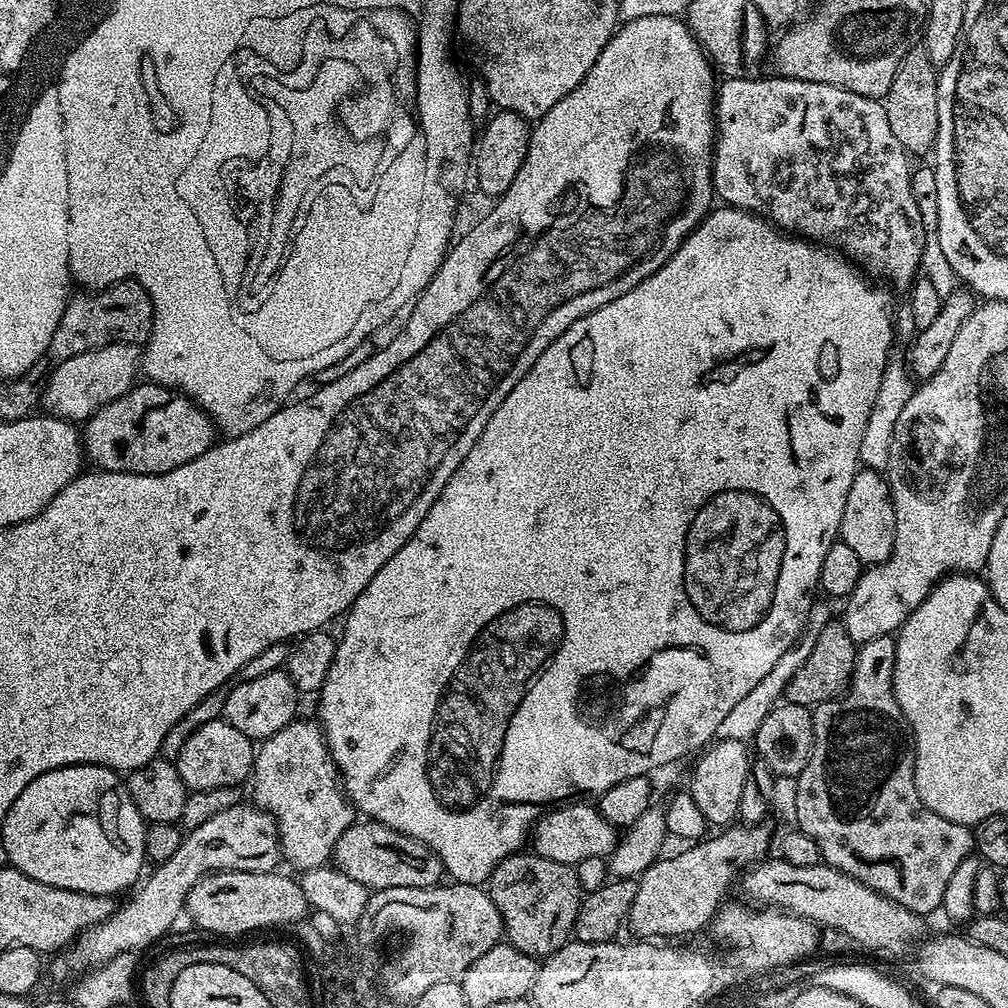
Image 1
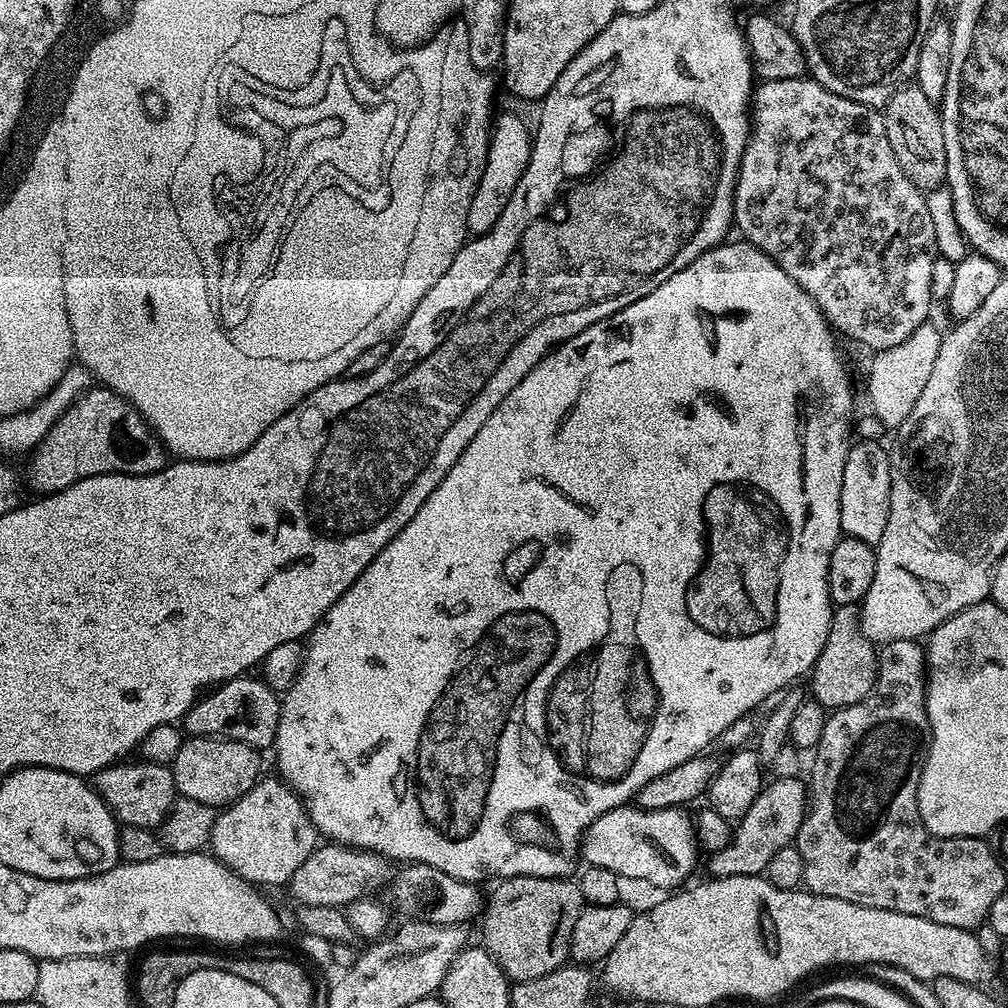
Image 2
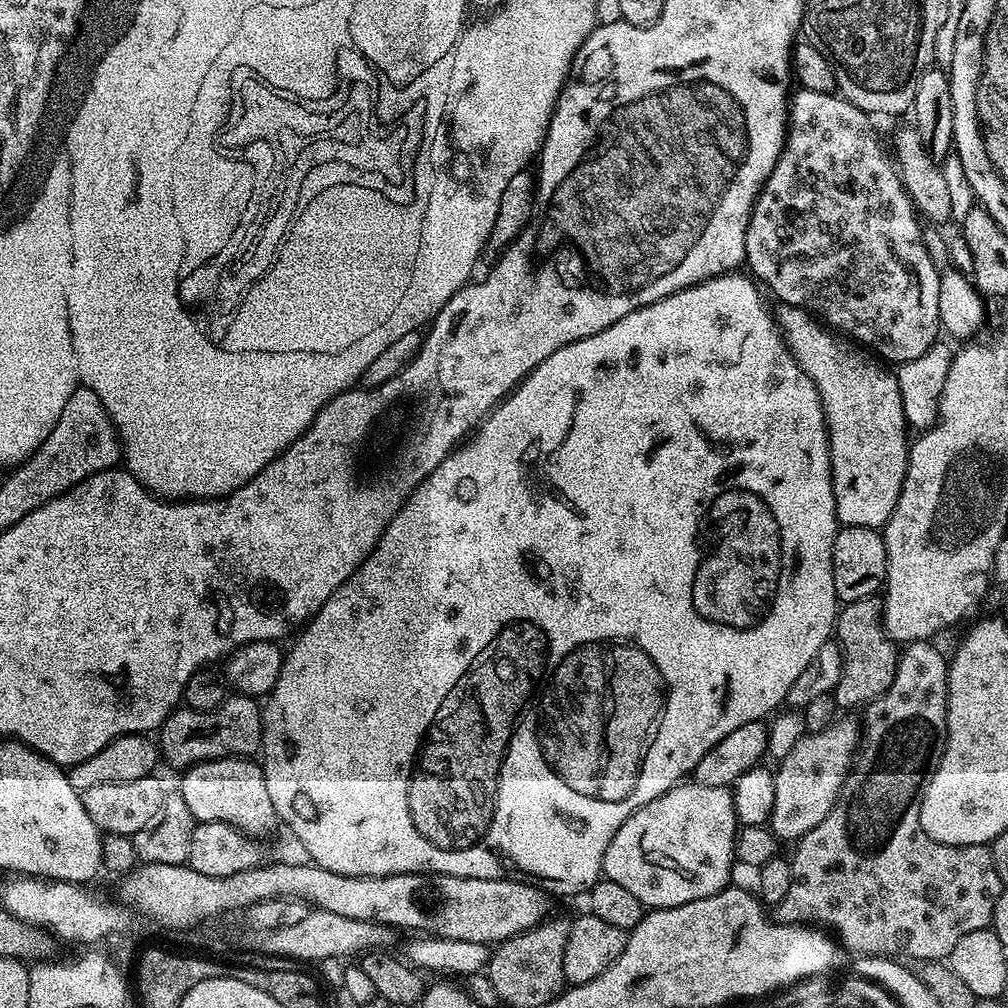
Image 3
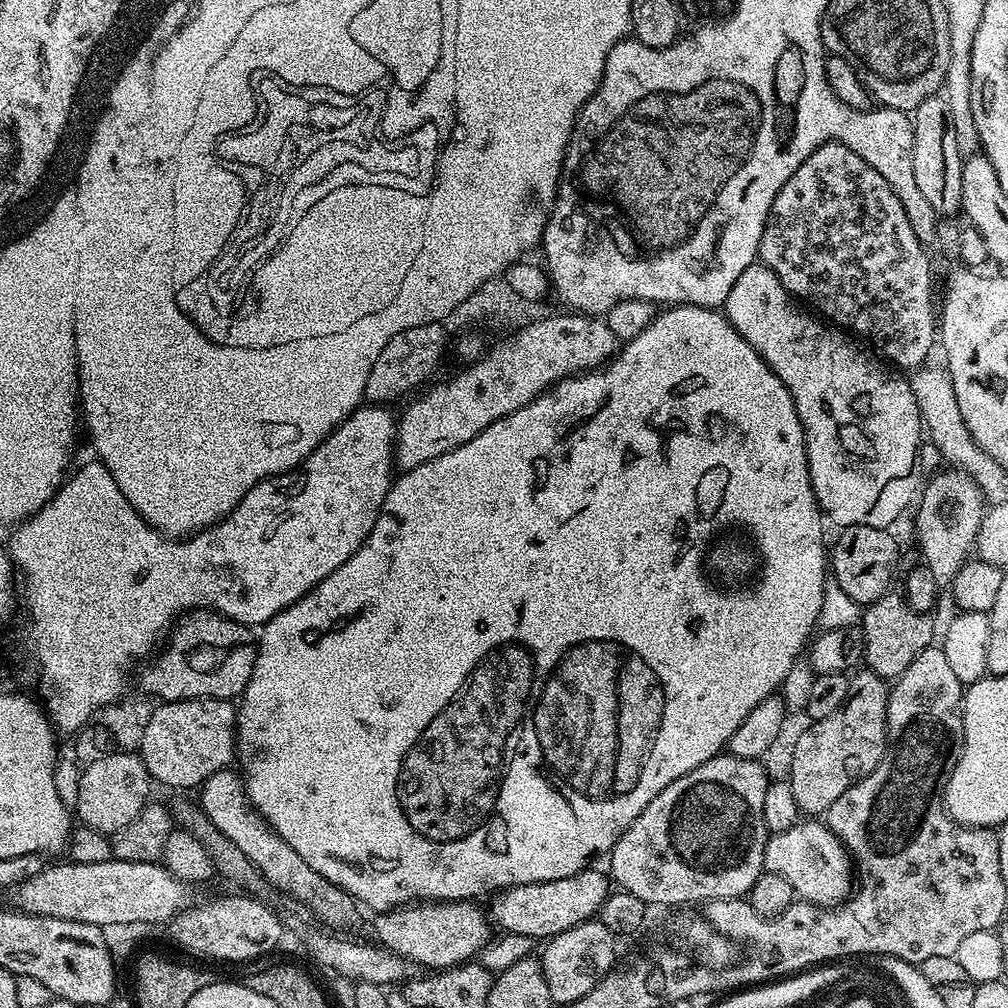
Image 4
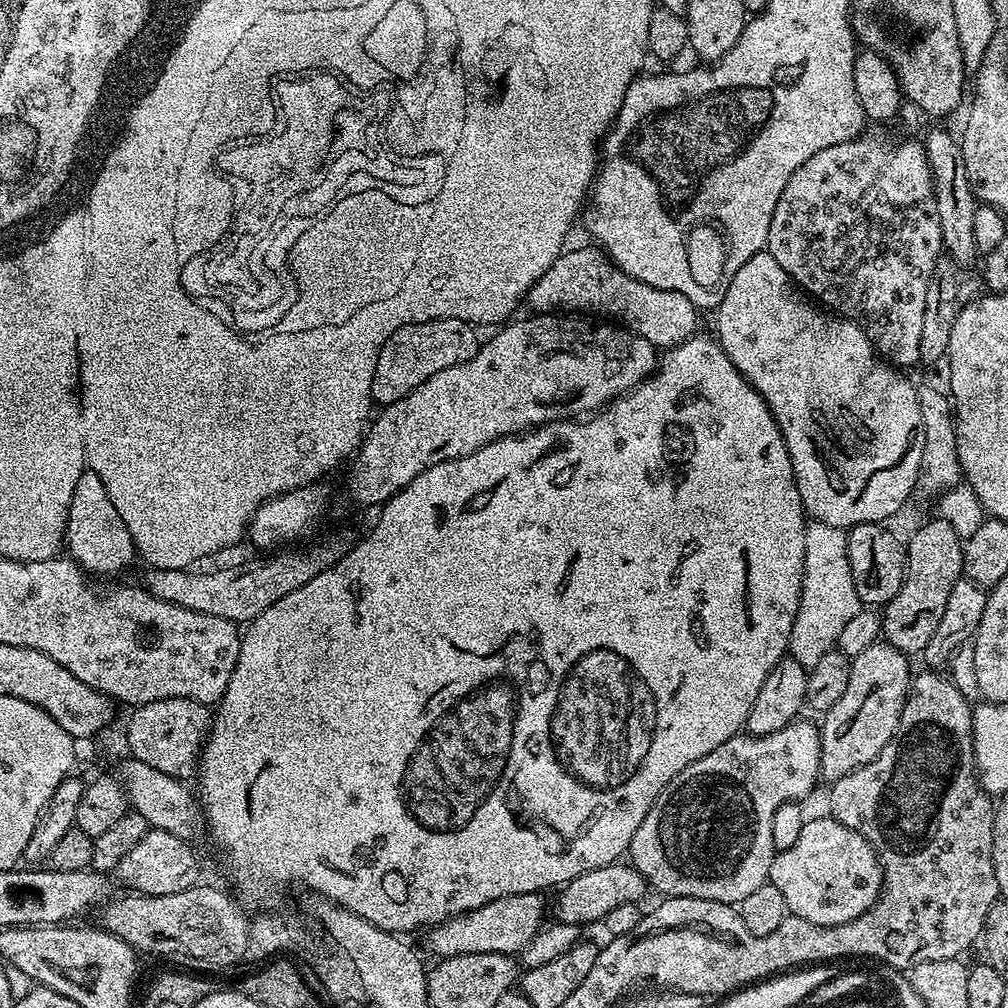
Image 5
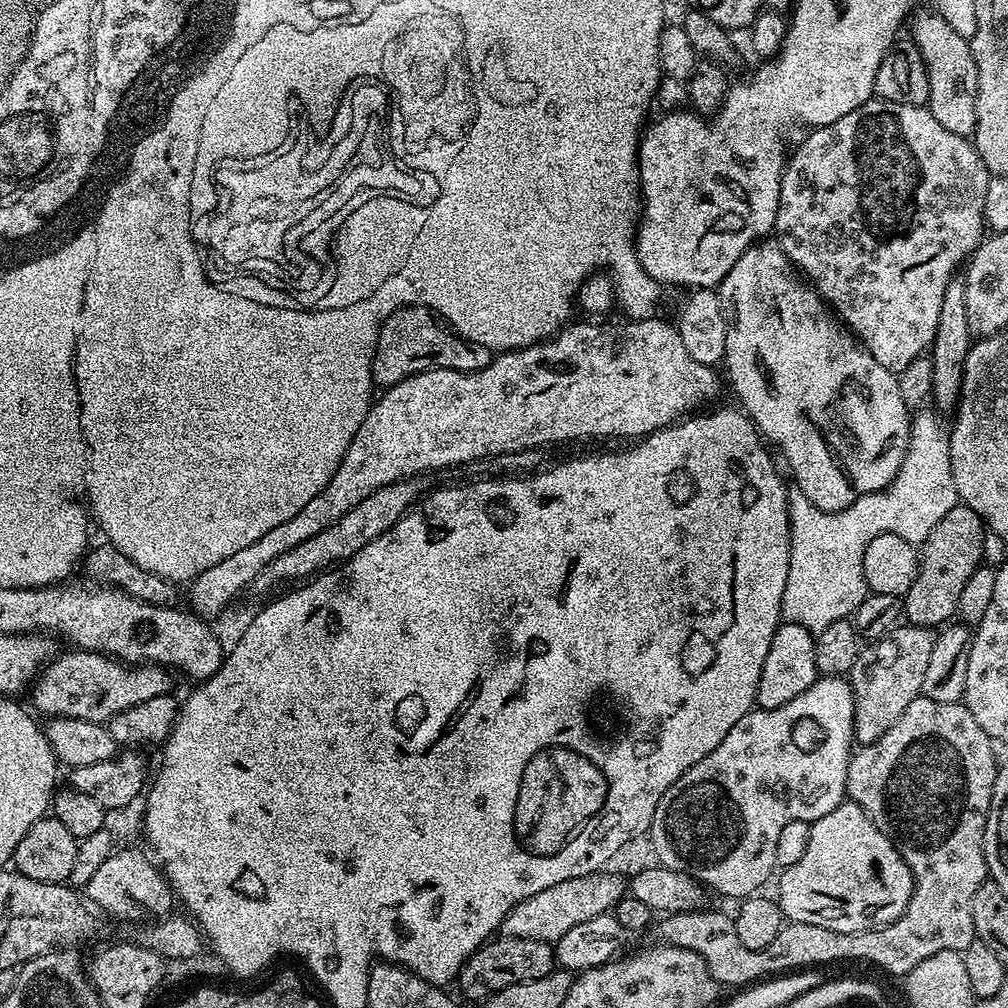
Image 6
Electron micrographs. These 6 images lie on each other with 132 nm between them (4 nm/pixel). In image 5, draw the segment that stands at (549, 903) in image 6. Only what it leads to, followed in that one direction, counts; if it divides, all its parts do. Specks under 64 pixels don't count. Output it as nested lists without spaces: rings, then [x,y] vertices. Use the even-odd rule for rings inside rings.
[[[523,892],[442,920],[427,929],[428,948],[436,958],[458,954],[520,954],[545,923],[544,898],[539,892]]]

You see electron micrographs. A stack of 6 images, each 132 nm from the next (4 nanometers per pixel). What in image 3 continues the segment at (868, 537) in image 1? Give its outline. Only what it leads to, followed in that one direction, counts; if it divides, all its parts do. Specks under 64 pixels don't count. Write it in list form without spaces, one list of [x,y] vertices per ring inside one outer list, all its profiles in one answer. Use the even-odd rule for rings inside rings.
[[[791,306],[779,310],[784,341],[820,392],[828,423],[836,519],[844,526],[883,529],[902,490],[910,447],[895,375],[887,372],[883,363],[875,364],[851,339],[829,330],[812,313]]]

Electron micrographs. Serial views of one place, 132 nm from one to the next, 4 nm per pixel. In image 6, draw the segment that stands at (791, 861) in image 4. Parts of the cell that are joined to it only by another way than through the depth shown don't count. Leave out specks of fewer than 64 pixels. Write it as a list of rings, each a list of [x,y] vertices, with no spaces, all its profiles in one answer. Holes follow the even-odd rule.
[[[842,803],[830,810],[830,814],[812,821],[811,825],[810,843],[802,858],[798,858],[794,866],[783,869],[778,876],[778,880],[786,880],[788,884],[788,902],[796,904],[794,910],[804,910],[802,918],[810,918],[810,922],[824,922],[824,898],[816,888],[820,888],[822,878],[834,878],[834,886],[842,890],[842,934],[876,929],[874,922],[880,920],[876,920],[876,914],[868,910],[870,904],[894,904],[894,918],[897,920],[912,897],[912,871],[889,836],[874,826],[862,806]]]

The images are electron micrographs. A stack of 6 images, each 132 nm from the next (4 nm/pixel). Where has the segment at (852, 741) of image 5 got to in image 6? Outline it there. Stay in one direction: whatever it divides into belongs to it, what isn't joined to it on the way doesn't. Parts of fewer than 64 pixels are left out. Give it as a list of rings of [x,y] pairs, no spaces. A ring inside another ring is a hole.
[[[904,622],[860,651],[850,673],[854,698],[853,737],[857,745],[872,744],[882,738],[882,734],[902,718],[902,710],[920,695],[922,677],[926,675],[936,638],[933,629]]]

